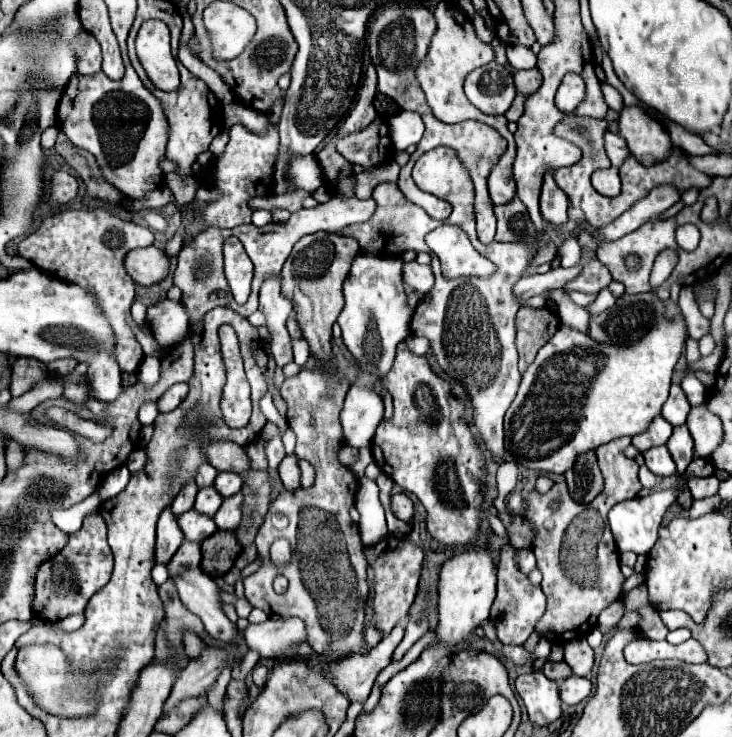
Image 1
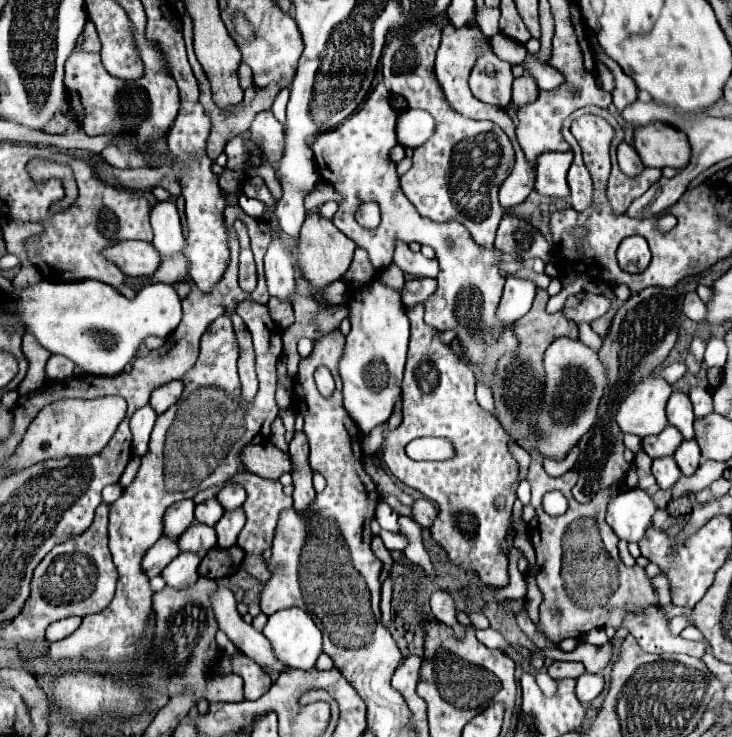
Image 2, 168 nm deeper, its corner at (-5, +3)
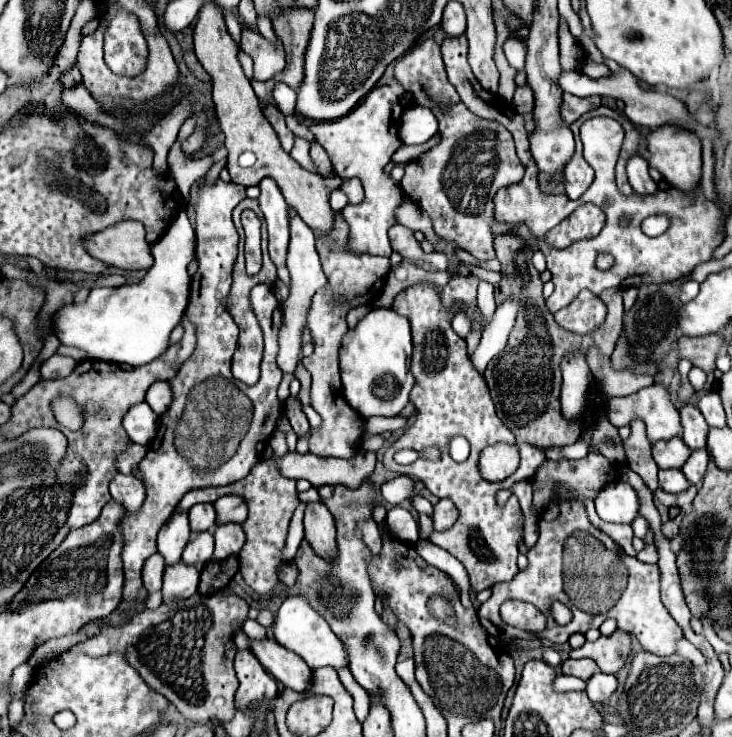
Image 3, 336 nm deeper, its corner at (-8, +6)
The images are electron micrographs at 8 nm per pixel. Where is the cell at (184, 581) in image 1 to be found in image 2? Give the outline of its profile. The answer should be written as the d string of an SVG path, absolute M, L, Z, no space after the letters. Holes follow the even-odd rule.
M217 587L217 591L211 597L219 629L227 633L227 637L243 655L247 655L261 667L269 667L279 673L287 669L287 665L281 665L281 661L277 661L273 647L269 645L269 639L263 633L257 633L249 623L241 619L235 607L235 597L227 587Z

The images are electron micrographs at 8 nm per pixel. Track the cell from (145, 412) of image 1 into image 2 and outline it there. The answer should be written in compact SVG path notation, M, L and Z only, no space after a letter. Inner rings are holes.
M151 405L141 407L129 419L129 427L131 427L131 433L133 433L133 453L135 455L143 455L147 451L147 443L149 443L149 435L151 435L155 419L157 419L157 413L151 409Z

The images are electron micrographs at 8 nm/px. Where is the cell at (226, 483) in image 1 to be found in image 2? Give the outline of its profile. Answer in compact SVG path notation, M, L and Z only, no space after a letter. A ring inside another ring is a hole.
M225 485L217 495L217 501L225 511L233 511L237 507L243 507L245 499L247 499L247 495L241 485Z

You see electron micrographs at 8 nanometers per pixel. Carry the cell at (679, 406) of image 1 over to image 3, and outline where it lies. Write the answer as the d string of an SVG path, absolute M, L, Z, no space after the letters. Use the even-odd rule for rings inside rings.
M684 404L680 408L680 420L682 420L682 440L686 442L686 446L690 450L698 450L698 448L706 448L706 432L708 432L708 424L704 420L704 416L700 414L700 410L692 404Z

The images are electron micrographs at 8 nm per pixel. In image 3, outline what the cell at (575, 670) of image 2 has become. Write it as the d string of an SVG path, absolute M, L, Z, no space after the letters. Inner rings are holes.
M568 658L568 660L564 660L564 662L560 664L560 670L562 670L562 674L588 680L588 678L592 678L592 676L596 674L598 666L596 666L596 662L592 662L590 658L582 658L582 660L572 660L572 658Z

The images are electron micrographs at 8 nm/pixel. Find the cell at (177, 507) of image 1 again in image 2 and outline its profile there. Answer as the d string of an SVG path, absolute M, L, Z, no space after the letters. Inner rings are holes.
M191 499L173 503L167 511L165 511L165 519L163 519L163 535L177 541L181 537L181 533L185 533L185 529L189 529L189 525L195 523L193 517L193 509L195 503Z

